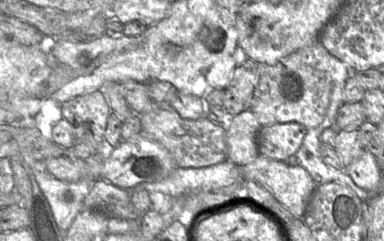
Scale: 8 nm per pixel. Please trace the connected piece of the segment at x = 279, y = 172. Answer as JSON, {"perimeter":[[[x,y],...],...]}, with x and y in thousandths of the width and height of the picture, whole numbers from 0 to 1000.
{"perimeter":[[[674,643],[656,676],[625,689],[633,747],[661,747],[685,768],[737,846],[768,905],[789,905],[823,763],[805,718],[781,689],[724,668]]]}

